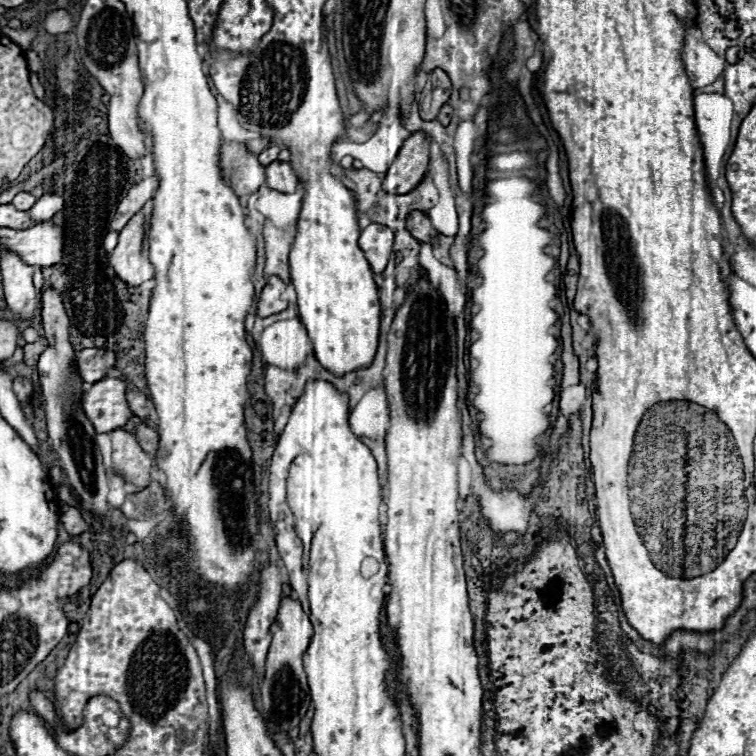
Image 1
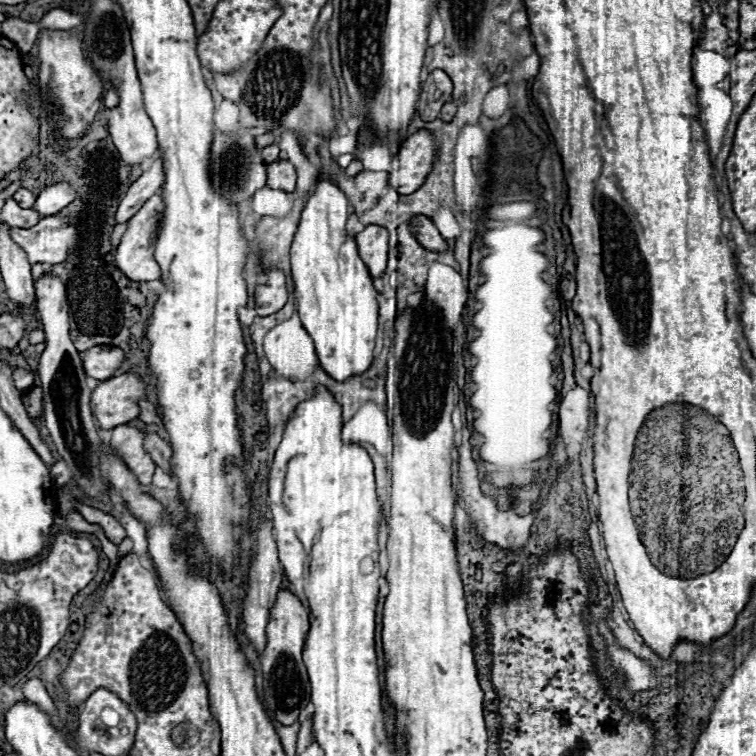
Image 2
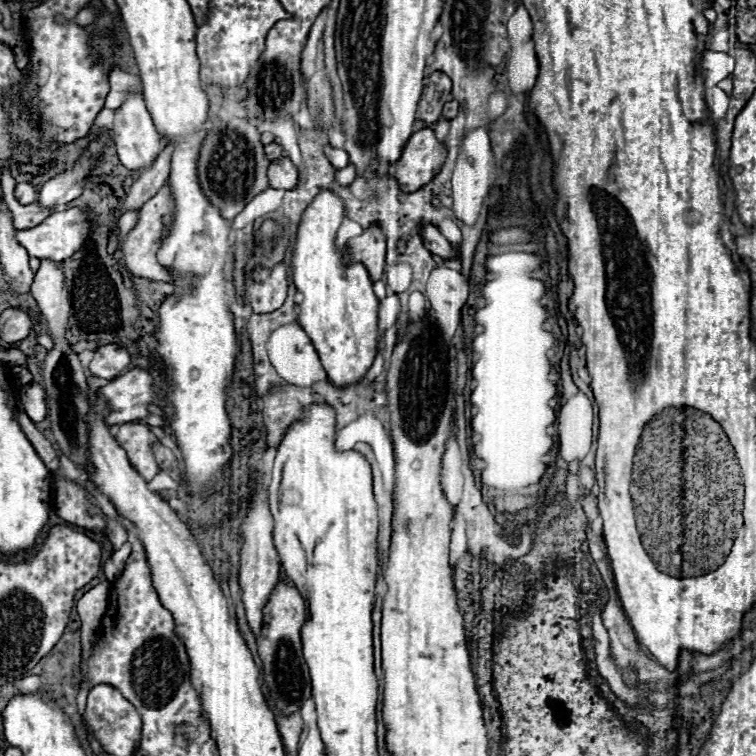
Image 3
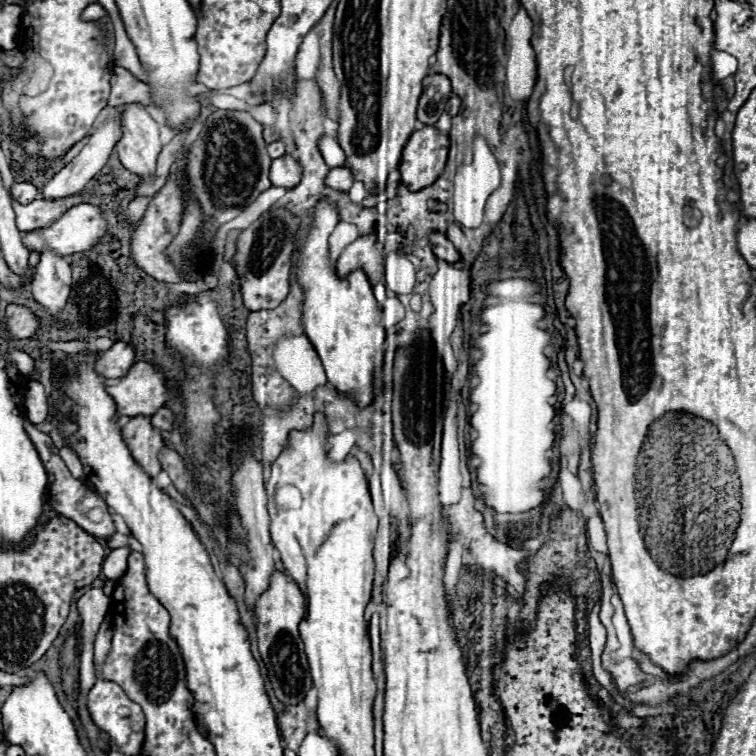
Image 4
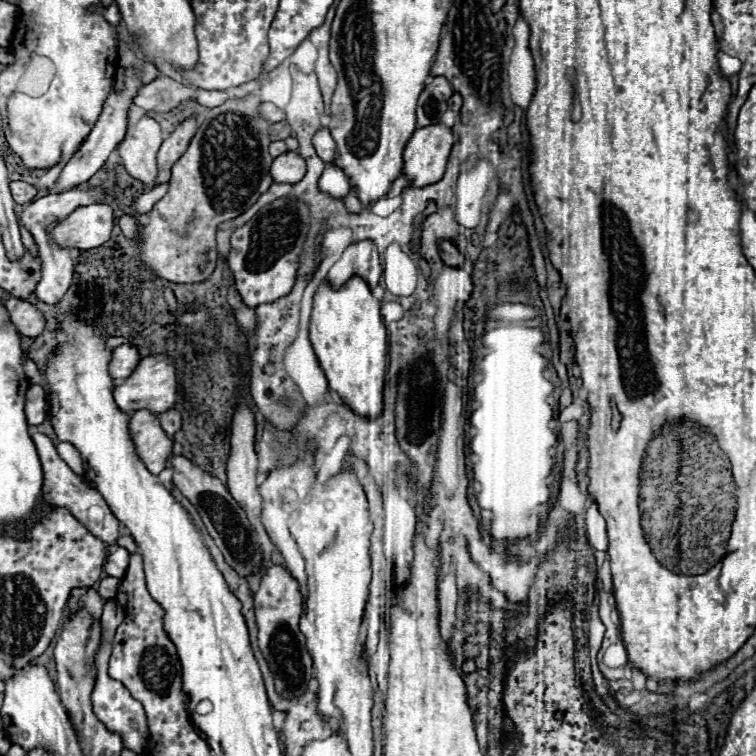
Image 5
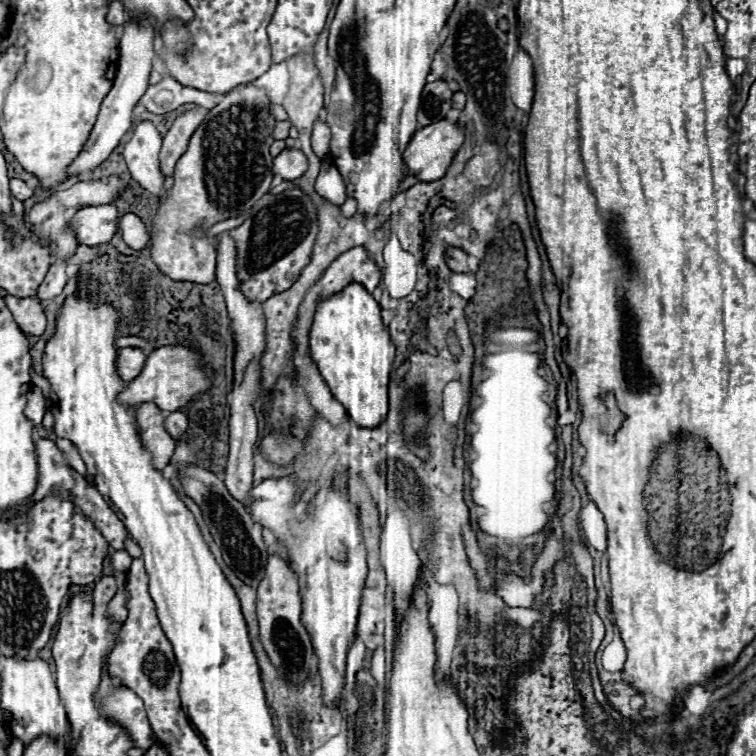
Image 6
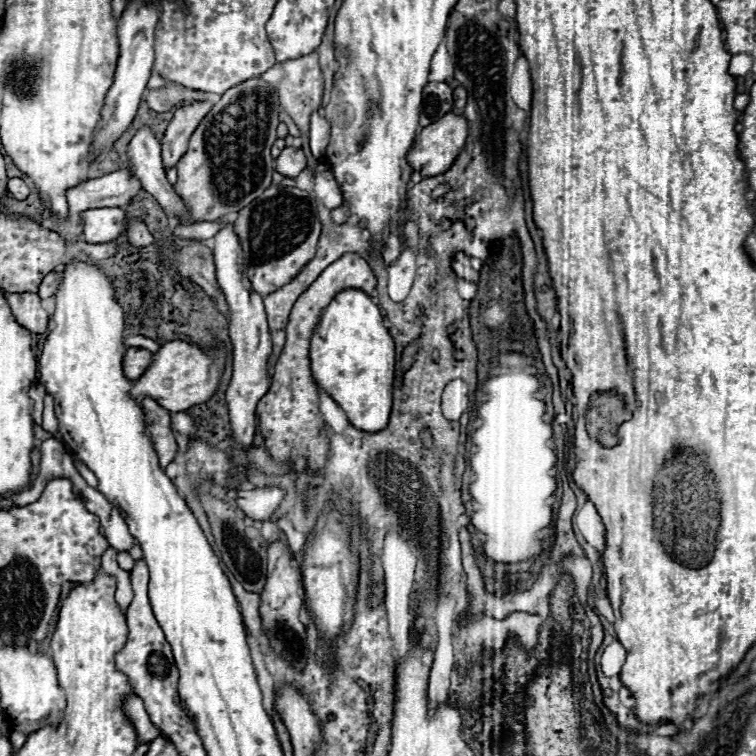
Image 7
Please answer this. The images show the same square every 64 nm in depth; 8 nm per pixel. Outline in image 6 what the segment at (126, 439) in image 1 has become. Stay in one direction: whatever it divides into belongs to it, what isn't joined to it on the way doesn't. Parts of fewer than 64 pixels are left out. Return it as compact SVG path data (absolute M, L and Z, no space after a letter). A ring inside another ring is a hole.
M150 402L140 404L136 408L136 426L142 446L152 456L152 466L156 470L164 470L176 448L174 438L164 430L164 412Z

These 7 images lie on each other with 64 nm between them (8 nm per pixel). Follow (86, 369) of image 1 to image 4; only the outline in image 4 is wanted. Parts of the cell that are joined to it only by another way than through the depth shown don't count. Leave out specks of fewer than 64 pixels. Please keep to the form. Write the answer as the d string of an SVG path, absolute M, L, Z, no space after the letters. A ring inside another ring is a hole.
M116 342L106 352L100 352L94 368L104 378L122 378L134 364L134 350L128 344Z

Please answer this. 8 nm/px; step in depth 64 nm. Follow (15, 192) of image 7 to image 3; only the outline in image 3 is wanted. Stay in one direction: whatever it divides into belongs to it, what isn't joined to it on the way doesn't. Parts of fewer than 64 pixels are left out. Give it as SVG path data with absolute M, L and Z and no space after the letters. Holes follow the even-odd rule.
M20 182L20 184L16 184L14 196L18 198L18 202L22 202L24 206L28 206L28 204L36 202L36 188L34 188L32 184L24 184L24 182Z

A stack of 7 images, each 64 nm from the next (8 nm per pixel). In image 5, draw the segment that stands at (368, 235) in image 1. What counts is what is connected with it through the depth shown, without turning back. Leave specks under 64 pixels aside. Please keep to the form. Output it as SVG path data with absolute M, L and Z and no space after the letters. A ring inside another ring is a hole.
M360 240L344 250L342 258L330 268L328 280L334 288L338 288L350 280L350 276L358 274L368 282L370 288L376 288L382 278L382 270L384 268L376 246L370 240Z

